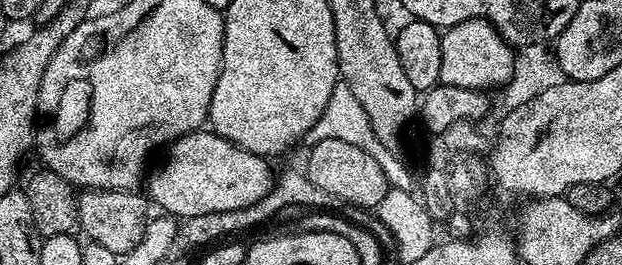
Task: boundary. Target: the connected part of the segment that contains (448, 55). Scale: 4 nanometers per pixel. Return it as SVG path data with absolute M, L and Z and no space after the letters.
M486 18L463 20L448 27L441 35L443 64L439 68L440 85L472 90L492 91L492 86L504 87L515 68L515 50Z

